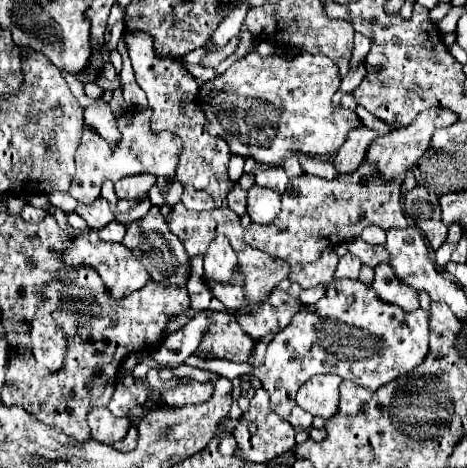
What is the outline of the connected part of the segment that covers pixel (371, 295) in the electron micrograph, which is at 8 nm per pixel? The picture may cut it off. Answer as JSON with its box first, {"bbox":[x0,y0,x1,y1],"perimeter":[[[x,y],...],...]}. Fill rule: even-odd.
{"bbox":[185,279,429,419],"perimeter":[[[335,279],[327,285],[325,295],[315,305],[303,305],[293,317],[291,325],[275,337],[261,367],[248,363],[234,363],[226,359],[204,359],[191,355],[185,364],[215,372],[232,381],[245,374],[261,379],[263,389],[271,395],[271,409],[287,419],[295,407],[297,389],[317,373],[335,373],[361,387],[379,389],[391,379],[413,371],[427,355],[429,349],[429,317],[427,311],[417,309],[411,313],[395,305],[379,301],[377,293],[361,281]]]}

